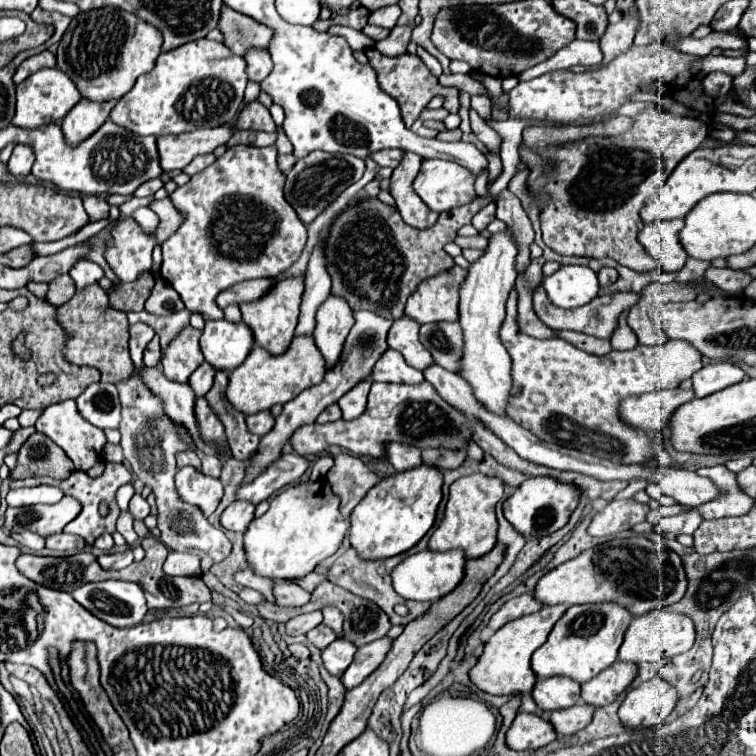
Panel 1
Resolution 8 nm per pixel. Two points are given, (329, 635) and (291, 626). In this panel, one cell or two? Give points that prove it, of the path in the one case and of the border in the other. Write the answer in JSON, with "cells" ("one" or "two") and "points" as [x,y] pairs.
{"cells":"two","points":[[305,635],[324,621]]}

